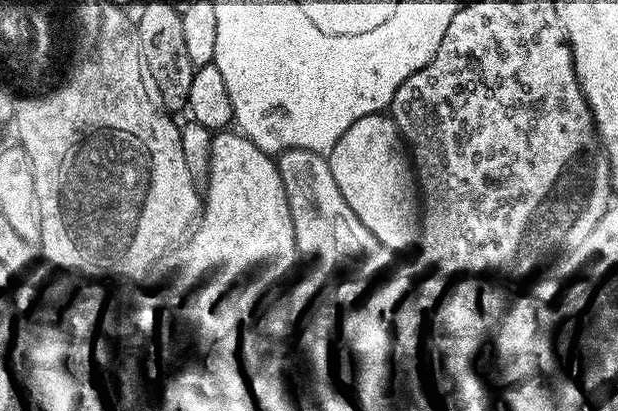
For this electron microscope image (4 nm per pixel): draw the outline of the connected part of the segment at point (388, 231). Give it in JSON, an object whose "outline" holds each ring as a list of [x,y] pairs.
{"outline":[[[381,112],[361,117],[335,141],[327,158],[339,193],[343,193],[359,221],[363,221],[387,249],[401,253],[408,247],[418,246],[422,209],[419,188],[411,156],[392,116]]]}

